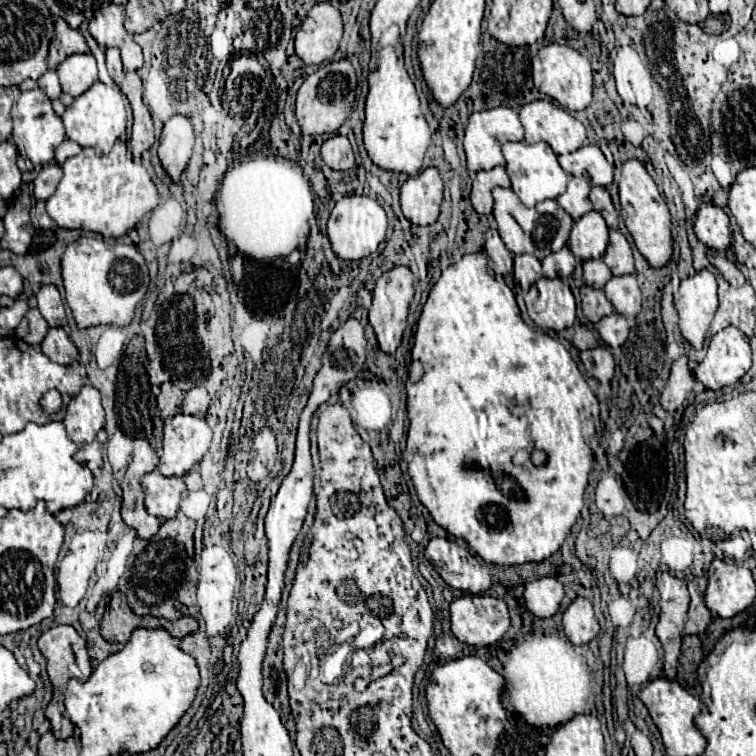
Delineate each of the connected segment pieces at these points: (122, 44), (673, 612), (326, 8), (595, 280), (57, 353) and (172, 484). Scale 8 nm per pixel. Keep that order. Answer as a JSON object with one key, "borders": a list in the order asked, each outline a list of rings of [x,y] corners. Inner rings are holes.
{"borders":[[[[108,4],[94,12],[90,20],[90,34],[102,46],[116,46],[122,52],[122,64],[128,70],[138,70],[142,66],[142,50],[134,42],[132,34],[124,30],[124,6]]],[[[662,574],[662,580],[664,580],[664,592],[660,600],[662,612],[660,622],[656,626],[656,636],[660,638],[664,648],[664,676],[668,680],[674,680],[680,656],[680,640],[682,640],[680,632],[686,622],[690,596],[684,580],[672,574]]],[[[330,2],[316,4],[296,30],[296,54],[304,64],[330,60],[342,38],[342,16]]],[[[602,258],[586,260],[584,262],[584,282],[592,288],[604,288],[604,284],[612,278],[610,268],[604,264]]],[[[61,327],[49,328],[40,348],[56,364],[68,366],[78,360],[78,348],[74,346],[72,338]]],[[[156,470],[146,474],[142,478],[142,490],[144,490],[144,504],[148,512],[158,516],[160,520],[174,518],[178,514],[178,504],[184,488],[186,484],[180,476],[168,478]]]]}

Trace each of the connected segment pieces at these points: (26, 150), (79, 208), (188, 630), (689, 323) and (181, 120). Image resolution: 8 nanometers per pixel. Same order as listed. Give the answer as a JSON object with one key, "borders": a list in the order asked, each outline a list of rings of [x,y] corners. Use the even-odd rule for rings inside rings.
{"borders":[[[[40,88],[22,92],[18,102],[12,106],[12,120],[14,120],[12,140],[22,158],[28,158],[28,160],[32,160],[32,164],[40,164],[40,166],[54,160],[54,150],[60,146],[60,142],[66,138],[66,134],[64,134],[60,116],[56,116],[56,112],[52,110],[50,98]]],[[[118,140],[114,144],[114,148],[110,150],[110,154],[106,156],[96,156],[96,152],[92,148],[84,148],[78,156],[68,158],[64,164],[64,178],[58,184],[58,190],[54,192],[54,196],[50,196],[46,200],[46,210],[50,214],[50,218],[60,226],[60,228],[80,228],[80,230],[90,230],[96,234],[102,234],[104,238],[120,238],[124,236],[126,230],[134,228],[140,218],[144,214],[148,214],[150,210],[154,210],[158,206],[158,190],[150,178],[150,174],[142,168],[136,166],[126,150],[126,144],[122,140]]],[[[182,616],[178,620],[164,620],[162,618],[162,628],[168,630],[174,638],[180,640],[180,638],[196,632],[198,630],[198,622],[192,616]]],[[[706,268],[680,282],[676,298],[676,310],[680,314],[680,332],[696,350],[702,350],[706,330],[718,308],[716,290],[716,276]]],[[[174,114],[162,128],[160,134],[160,146],[158,146],[158,158],[166,174],[172,178],[172,182],[180,182],[182,172],[188,166],[190,154],[194,146],[194,132],[190,118]]]]}

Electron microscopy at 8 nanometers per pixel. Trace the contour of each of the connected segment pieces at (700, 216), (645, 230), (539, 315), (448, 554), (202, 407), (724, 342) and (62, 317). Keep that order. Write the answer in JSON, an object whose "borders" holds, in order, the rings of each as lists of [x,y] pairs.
{"borders":[[[[702,204],[698,208],[694,232],[700,242],[704,242],[708,248],[718,250],[718,252],[724,252],[732,240],[728,216],[722,208],[714,204]]],[[[628,160],[622,166],[620,174],[620,216],[626,222],[628,232],[632,234],[632,240],[640,254],[648,260],[652,268],[662,268],[672,258],[672,224],[670,224],[670,212],[666,206],[666,200],[660,196],[656,182],[648,176],[644,164],[640,160]]],[[[540,278],[524,298],[528,316],[535,326],[560,332],[574,325],[576,302],[565,280]]],[[[432,538],[426,546],[426,558],[434,564],[442,580],[456,590],[480,594],[492,586],[488,568],[466,546],[454,540]]],[[[192,388],[185,393],[182,403],[181,412],[178,414],[186,414],[193,416],[205,416],[210,410],[210,394],[206,388]]],[[[724,328],[714,334],[706,358],[694,370],[698,382],[708,390],[720,390],[736,384],[752,366],[752,350],[748,336],[738,328]]],[[[42,286],[40,292],[36,294],[38,298],[38,310],[42,312],[42,316],[46,318],[46,322],[50,326],[66,326],[66,314],[64,314],[64,304],[62,304],[62,296],[58,292],[56,286]]]]}

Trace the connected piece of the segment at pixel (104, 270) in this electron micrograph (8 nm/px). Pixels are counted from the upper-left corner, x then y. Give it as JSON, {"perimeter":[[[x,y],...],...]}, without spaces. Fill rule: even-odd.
{"perimeter":[[[82,236],[66,248],[62,256],[62,278],[66,302],[78,328],[98,324],[130,324],[134,308],[146,296],[150,284],[146,262],[136,246],[104,240],[102,236]]]}

